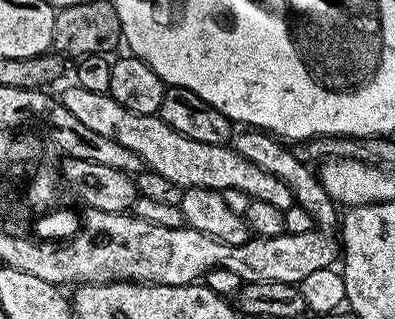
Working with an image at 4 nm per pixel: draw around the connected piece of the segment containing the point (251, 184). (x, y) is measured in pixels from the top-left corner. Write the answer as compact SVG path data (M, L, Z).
M79 86L71 87L65 90L64 96L62 95L62 102L66 106L66 110L70 110L70 114L74 114L74 118L78 118L78 122L83 122L89 130L102 134L102 138L112 138L114 142L126 146L126 150L132 150L134 154L138 154L145 169L162 174L162 178L166 178L166 182L174 182L182 190L185 188L209 188L215 192L225 192L227 188L240 190L242 194L246 194L252 200L268 202L270 206L276 206L283 212L293 207L292 191L281 180L274 178L274 174L266 174L266 170L254 166L252 162L246 162L237 152L233 152L231 147L223 144L194 142L190 138L178 134L178 130L166 126L166 122L161 120L159 115L134 114L130 110L126 110L126 106L118 106L118 102L114 102L114 98L107 92L95 92Z

